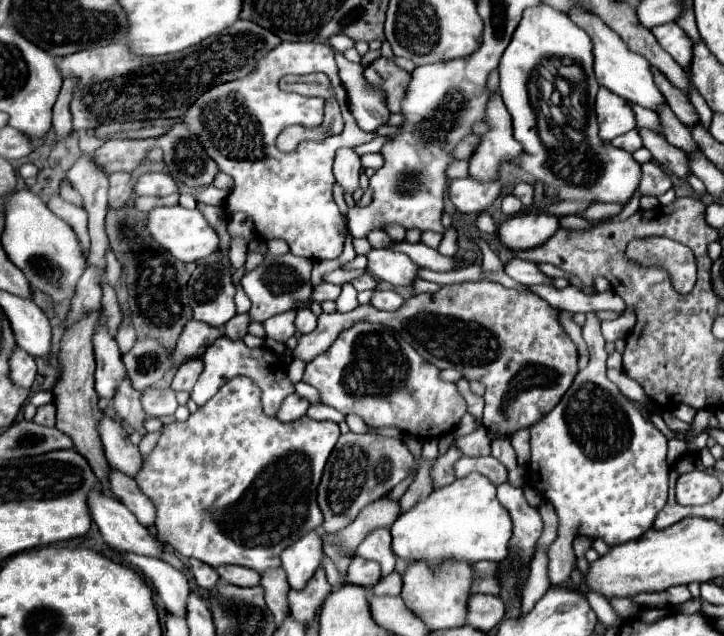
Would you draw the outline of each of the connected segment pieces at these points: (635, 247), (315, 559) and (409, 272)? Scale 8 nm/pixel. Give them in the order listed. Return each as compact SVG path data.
M670 238L632 240L626 248L626 258L640 266L660 266L682 295L690 293L690 286L696 282L696 258L692 250Z
M316 530L302 536L298 542L294 542L294 546L288 546L280 558L282 568L288 574L290 588L300 590L302 586L306 586L314 570L320 566L322 556L322 538Z
M384 248L384 250L370 250L368 252L368 272L392 286L410 286L418 278L420 266L414 266L406 254Z

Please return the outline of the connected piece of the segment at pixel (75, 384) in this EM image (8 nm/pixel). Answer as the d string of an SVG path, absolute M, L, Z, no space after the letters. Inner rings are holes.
M98 312L76 322L70 330L64 330L64 336L60 340L60 354L58 354L60 376L52 388L52 394L54 394L54 406L56 406L56 428L72 438L74 450L88 460L94 474L104 482L104 486L108 486L108 478L106 478L108 462L104 458L104 450L100 444L98 430L96 430L96 424L102 416L102 412L98 408L98 394L94 390L96 364L94 364L92 334L94 334L96 320L98 320Z

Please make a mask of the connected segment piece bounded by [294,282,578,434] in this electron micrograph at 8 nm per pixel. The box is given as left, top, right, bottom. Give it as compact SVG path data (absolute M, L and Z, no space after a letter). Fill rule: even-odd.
M464 282L464 284L442 286L434 294L418 294L408 298L402 304L402 308L394 312L382 312L372 308L370 304L358 306L346 314L322 312L318 316L316 330L300 338L294 350L294 358L302 358L310 362L314 356L328 350L334 338L338 338L338 334L346 330L346 326L354 326L354 322L382 322L384 326L398 330L398 334L402 334L402 338L406 338L406 342L410 342L414 350L422 358L426 358L426 362L438 366L440 370L456 368L458 372L462 372L462 376L468 382L472 380L482 382L486 386L486 394L484 394L486 406L484 406L482 422L488 432L514 434L518 430L532 426L560 402L564 392L574 382L574 376L578 374L576 344L568 338L568 334L558 324L556 310L546 300L542 300L532 292L510 290L498 282Z

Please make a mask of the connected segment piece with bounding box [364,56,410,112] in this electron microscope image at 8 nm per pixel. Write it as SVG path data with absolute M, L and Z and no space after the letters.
M382 56L366 68L364 76L370 82L370 86L386 92L386 104L392 112L402 110L402 98L406 96L406 86L410 84L410 72L402 70L394 60Z

